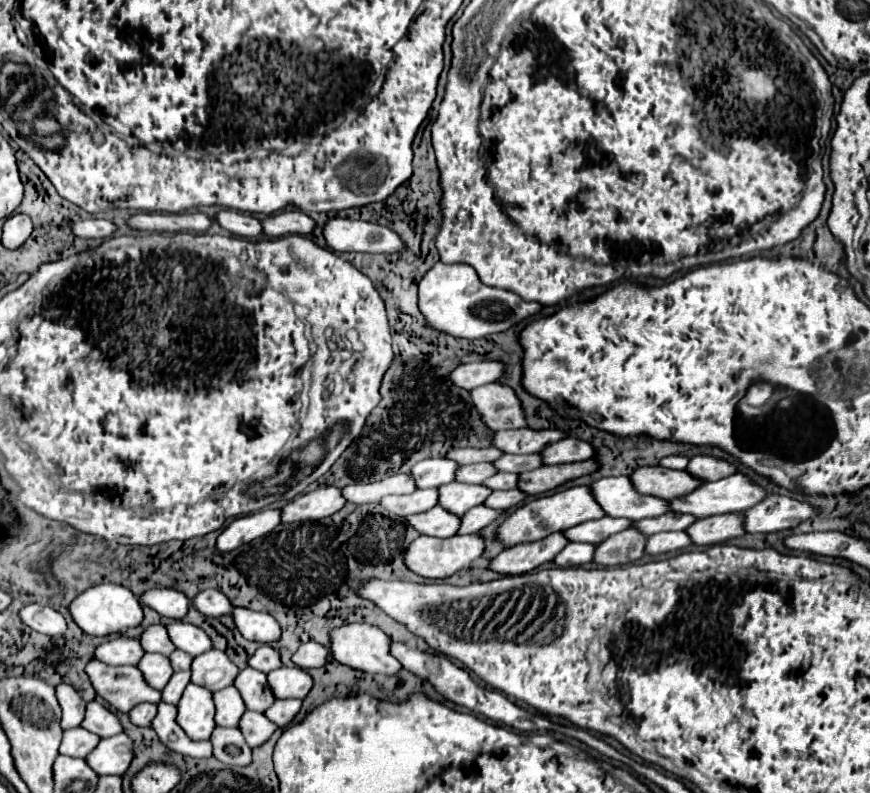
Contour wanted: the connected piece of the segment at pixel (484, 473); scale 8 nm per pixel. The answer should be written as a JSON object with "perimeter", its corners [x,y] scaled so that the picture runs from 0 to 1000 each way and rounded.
{"perimeter":[[[543,585],[543,588],[529,588],[529,593],[524,593],[524,603],[526,608],[547,608],[554,610],[559,603],[568,600],[568,588],[566,585]]]}

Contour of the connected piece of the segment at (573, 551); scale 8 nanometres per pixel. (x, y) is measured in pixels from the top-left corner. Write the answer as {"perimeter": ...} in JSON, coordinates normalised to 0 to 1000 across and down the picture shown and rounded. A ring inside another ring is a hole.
{"perimeter":[[[651,686],[651,691],[646,696],[639,699],[639,704],[634,706],[641,716],[651,716],[651,714],[671,714],[683,704],[683,686]]]}

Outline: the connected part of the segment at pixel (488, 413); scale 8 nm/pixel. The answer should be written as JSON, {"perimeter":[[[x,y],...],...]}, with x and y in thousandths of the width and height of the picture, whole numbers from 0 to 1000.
{"perimeter":[[[568,482],[545,489],[540,502],[552,522],[552,530],[566,545],[605,537],[605,530],[600,527],[600,509],[595,499],[586,494],[586,489]]]}

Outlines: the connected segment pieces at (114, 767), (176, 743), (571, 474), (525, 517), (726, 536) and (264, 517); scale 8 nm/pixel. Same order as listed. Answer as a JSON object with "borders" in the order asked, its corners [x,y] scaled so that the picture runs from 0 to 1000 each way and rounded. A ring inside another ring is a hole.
{"borders":[[[[140,923],[126,931],[117,931],[113,941],[97,956],[99,963],[113,976],[143,976],[152,958],[152,933]]],[[[182,885],[182,898],[175,908],[175,918],[182,926],[182,933],[191,938],[195,946],[221,953],[221,956],[241,956],[244,953],[244,938],[241,936],[225,936],[209,923],[209,918],[202,913],[202,893],[191,885]]],[[[671,580],[671,583],[660,583],[660,585],[644,585],[644,588],[621,588],[611,595],[600,595],[595,600],[595,615],[607,623],[625,623],[630,618],[641,615],[651,605],[660,605],[674,598],[680,598],[687,585],[683,580]]],[[[662,613],[662,615],[653,615],[653,618],[646,618],[646,620],[639,620],[639,623],[632,623],[632,625],[614,628],[614,631],[605,633],[602,638],[593,641],[572,663],[570,681],[579,691],[589,691],[589,689],[602,686],[602,683],[623,681],[623,678],[632,676],[634,671],[648,671],[651,666],[657,666],[657,663],[676,658],[676,656],[687,656],[692,651],[694,651],[694,646],[692,646],[692,641],[687,641],[687,633],[683,631],[678,615],[676,613]]],[[[828,648],[805,653],[789,666],[798,689],[821,689],[853,676],[853,648]]],[[[301,643],[287,651],[276,651],[264,658],[248,681],[251,696],[264,696],[276,691],[278,686],[287,686],[290,681],[310,673],[322,661],[322,643]]]]}

